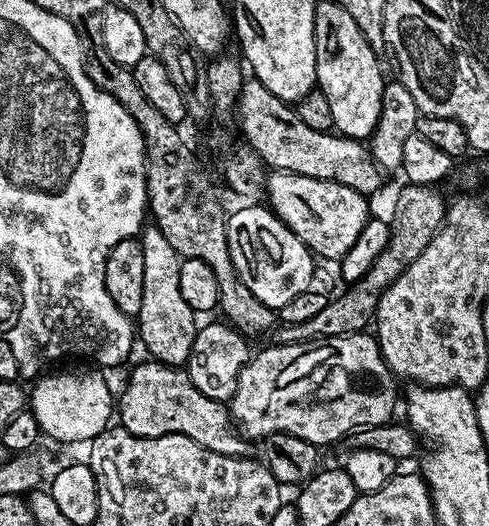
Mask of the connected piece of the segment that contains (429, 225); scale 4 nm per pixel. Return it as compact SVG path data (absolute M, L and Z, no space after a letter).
M408 183L405 186L405 189L397 195L396 206L392 209L392 217L390 216L392 226L390 243L386 243L386 251L378 255L374 267L366 271L361 281L345 288L348 290L337 301L336 298L329 300L328 305L322 307L318 315L314 315L314 319L306 319L306 323L277 328L274 337L279 344L295 345L302 341L315 341L321 337L345 337L347 333L367 330L373 324L382 294L404 274L406 267L410 267L414 259L418 259L418 255L422 255L422 251L426 251L426 247L430 247L434 235L444 226L446 200L444 201L443 195L439 193L440 189L435 184Z

